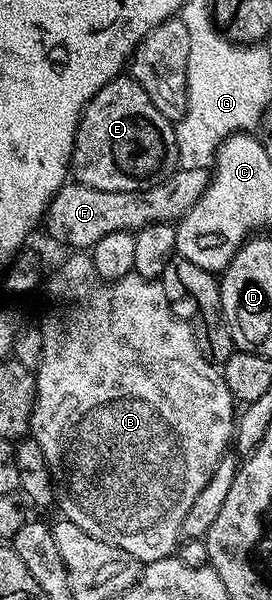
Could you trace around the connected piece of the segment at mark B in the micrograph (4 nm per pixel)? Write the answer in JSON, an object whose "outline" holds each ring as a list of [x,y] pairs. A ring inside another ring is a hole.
{"outline":[[[76,251],[52,273],[48,281],[48,297],[56,306],[44,317],[39,326],[42,331],[42,359],[36,374],[36,402],[32,405],[31,440],[42,447],[42,455],[48,464],[48,472],[53,482],[58,483],[54,501],[62,512],[63,520],[82,527],[86,535],[102,539],[114,547],[122,547],[134,559],[141,563],[157,561],[163,557],[173,556],[178,549],[178,538],[182,527],[182,518],[190,511],[194,498],[201,493],[202,487],[210,483],[214,467],[229,452],[234,441],[238,416],[238,405],[230,387],[226,387],[224,374],[212,362],[207,361],[198,351],[198,343],[190,327],[182,318],[176,317],[172,305],[166,299],[166,291],[159,280],[139,277],[135,271],[126,274],[117,281],[104,281],[94,271],[91,256],[84,251]]]}

